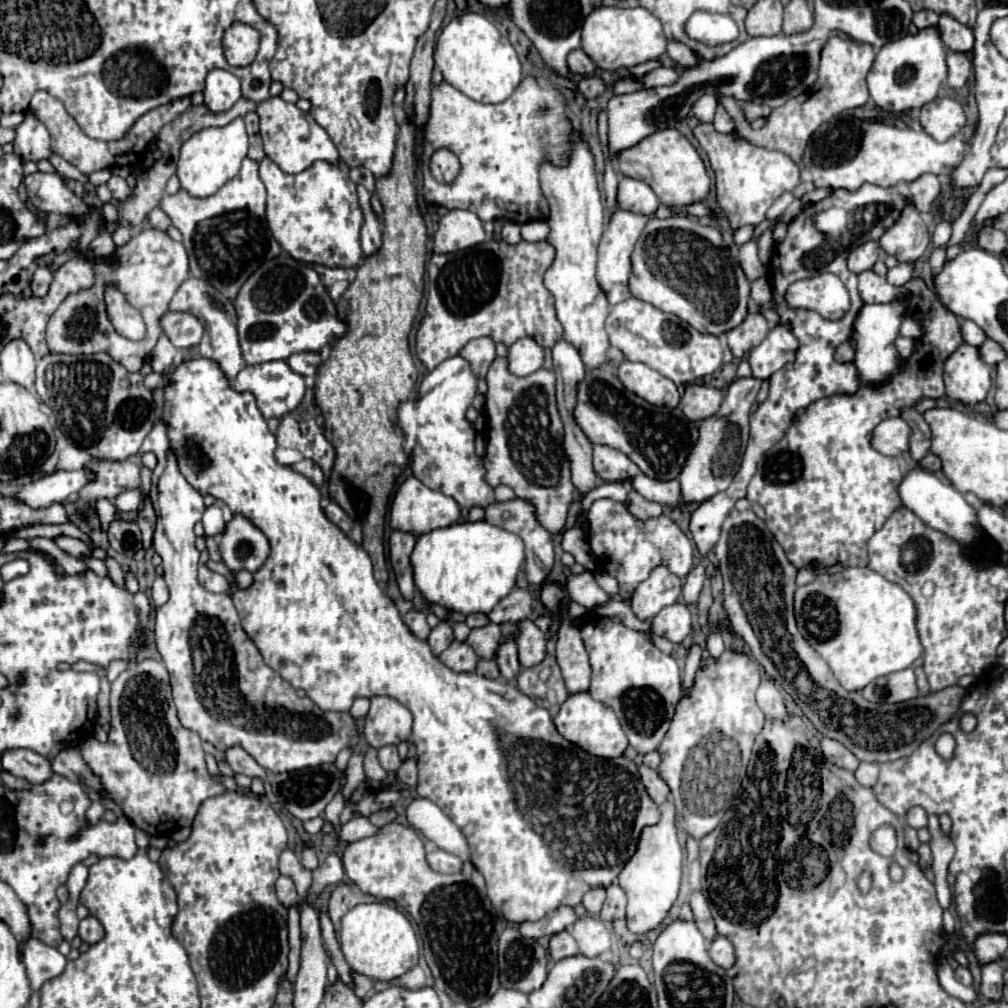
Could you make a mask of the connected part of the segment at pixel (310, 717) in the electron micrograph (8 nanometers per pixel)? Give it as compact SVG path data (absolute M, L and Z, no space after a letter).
M158 422L158 426L154 426L152 432L146 436L144 444L140 446L140 452L154 452L158 458L158 464L152 472L150 490L150 500L156 512L156 530L152 546L162 558L164 580L170 588L170 600L156 610L154 636L156 650L160 652L170 674L170 686L174 704L178 708L178 720L184 728L200 734L202 740L214 744L220 750L228 750L232 746L244 748L268 772L288 772L318 764L334 764L344 748L356 748L360 740L354 718L348 712L328 712L326 716L326 712L322 712L310 698L300 698L290 682L282 680L278 672L264 664L256 644L246 636L246 632L240 626L240 618L232 604L232 596L214 594L200 586L196 576L200 552L194 546L194 524L202 520L202 514L206 510L204 500L180 474L176 458L168 448L166 426L162 422Z

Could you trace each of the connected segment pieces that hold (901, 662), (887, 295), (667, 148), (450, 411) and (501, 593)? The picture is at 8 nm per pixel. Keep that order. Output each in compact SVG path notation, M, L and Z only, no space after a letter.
M846 568L838 574L820 574L814 582L800 586L794 594L794 612L800 634L808 644L828 662L836 680L850 692L860 692L866 684L876 678L888 676L890 672L910 668L916 658L922 656L924 648L918 636L916 618L918 608L912 596L898 584L886 580L870 568Z
M866 270L858 274L858 290L864 302L890 302L896 298L908 300L912 316L924 322L924 336L916 340L914 354L906 360L906 366L902 366L902 370L890 382L886 382L880 388L860 386L854 396L836 394L830 398L816 400L794 418L786 436L778 444L774 444L760 460L758 470L754 478L750 480L746 498L750 502L758 502L760 506L764 506L766 526L776 536L788 560L796 568L806 568L806 564L814 558L822 562L822 568L834 562L842 562L844 566L868 564L866 542L870 540L874 532L882 528L888 516L900 506L898 484L902 480L902 472L896 458L882 456L878 450L872 448L872 432L882 420L902 416L904 410L916 408L916 404L922 398L932 398L932 400L942 398L944 396L944 382L942 382L944 360L952 352L956 352L956 348L964 342L960 334L958 318L942 306L942 302L934 296L934 292L922 280L912 278L908 284L896 288L888 284L884 276L878 276L876 272Z
M676 128L658 130L646 136L646 140L640 140L634 148L622 150L618 154L618 168L624 176L646 182L664 206L682 208L702 200L710 192L710 176L700 154Z
M460 356L444 360L420 384L414 400L396 410L396 422L404 432L404 452L410 468L422 484L458 502L460 508L486 508L494 502L494 488L486 484L486 468L474 450L474 426L466 418L476 396L476 380L468 362Z
M484 520L482 522L464 522L464 524L452 524L452 526L422 534L414 546L410 560L412 560L412 568L414 568L414 582L428 602L440 604L442 608L460 612L464 616L474 614L474 612L488 614L514 588L516 574L524 562L524 544L518 536L514 536L498 526L492 526Z

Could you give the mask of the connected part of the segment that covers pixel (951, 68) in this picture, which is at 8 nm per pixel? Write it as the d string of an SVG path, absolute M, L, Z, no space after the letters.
M948 52L946 56L946 66L948 66L948 78L946 78L946 84L954 90L962 88L972 72L972 64L968 60L966 54L960 54L960 52Z

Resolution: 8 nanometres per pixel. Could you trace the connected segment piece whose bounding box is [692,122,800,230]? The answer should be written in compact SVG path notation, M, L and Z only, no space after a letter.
M700 122L692 128L692 132L708 154L716 180L716 204L732 230L738 230L742 226L758 226L760 222L764 222L768 208L784 192L792 192L800 184L800 168L784 152L754 146L738 132L722 134L714 128L714 124Z

